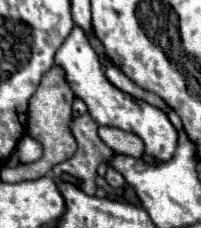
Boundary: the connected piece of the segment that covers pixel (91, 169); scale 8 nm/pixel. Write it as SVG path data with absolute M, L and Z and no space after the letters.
M89 114L77 116L72 122L71 132L75 134L79 148L71 160L57 164L53 168L53 174L57 178L71 176L79 182L79 188L85 194L94 196L99 162L109 161L115 153L101 142L101 138L97 136L97 122Z

